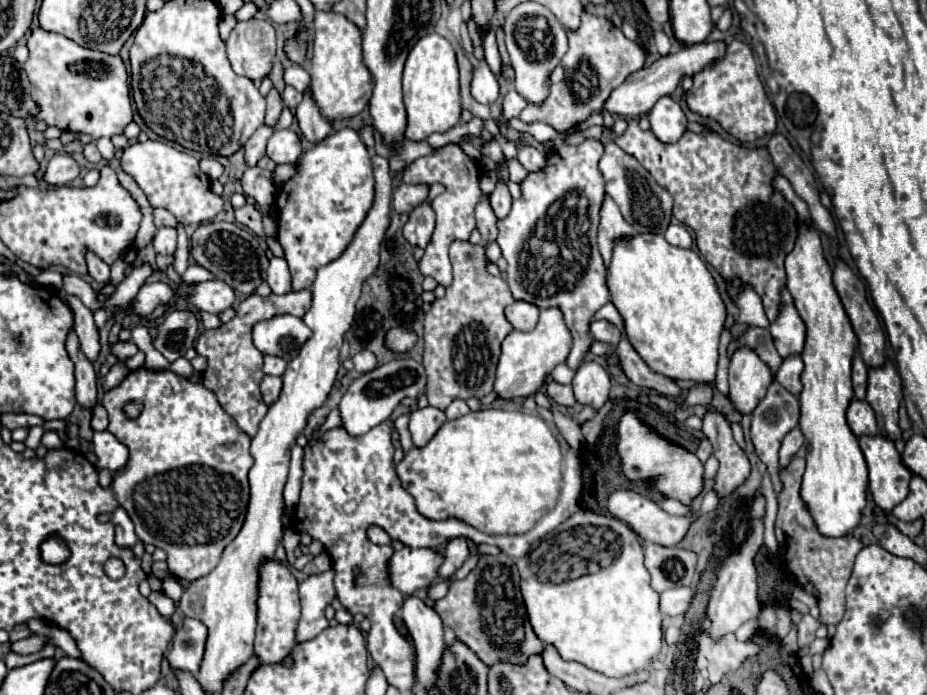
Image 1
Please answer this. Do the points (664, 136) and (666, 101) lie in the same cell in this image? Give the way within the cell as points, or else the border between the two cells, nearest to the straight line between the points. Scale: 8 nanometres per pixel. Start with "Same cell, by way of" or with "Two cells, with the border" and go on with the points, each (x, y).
Same cell, by way of (660, 106)

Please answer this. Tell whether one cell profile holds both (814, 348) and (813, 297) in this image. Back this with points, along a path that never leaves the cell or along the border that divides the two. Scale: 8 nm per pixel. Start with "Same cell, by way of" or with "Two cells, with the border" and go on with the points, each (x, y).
Same cell, by way of (810, 323)

